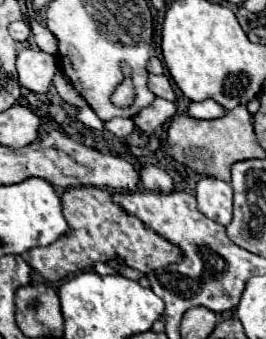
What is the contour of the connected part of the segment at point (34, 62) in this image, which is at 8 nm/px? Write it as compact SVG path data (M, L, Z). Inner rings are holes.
M29 47L19 51L17 55L17 73L19 85L33 91L33 93L47 93L57 69L57 61L53 55Z

